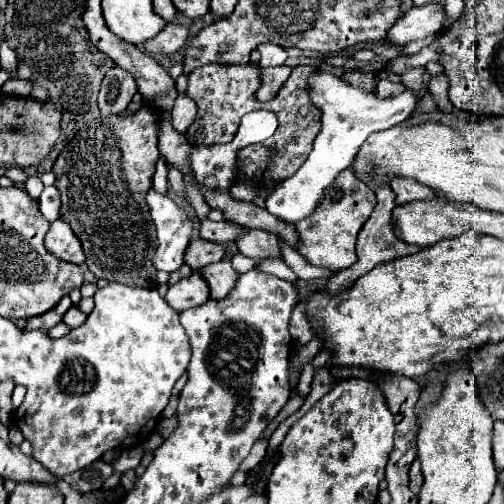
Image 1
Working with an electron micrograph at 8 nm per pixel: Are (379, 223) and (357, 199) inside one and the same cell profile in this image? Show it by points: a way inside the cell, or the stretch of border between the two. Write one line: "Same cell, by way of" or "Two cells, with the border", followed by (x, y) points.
Two cells, with the border (335, 273), (348, 269), (353, 263), (356, 263), (358, 234), (361, 232), (364, 224), (370, 219), (377, 202), (374, 186)

